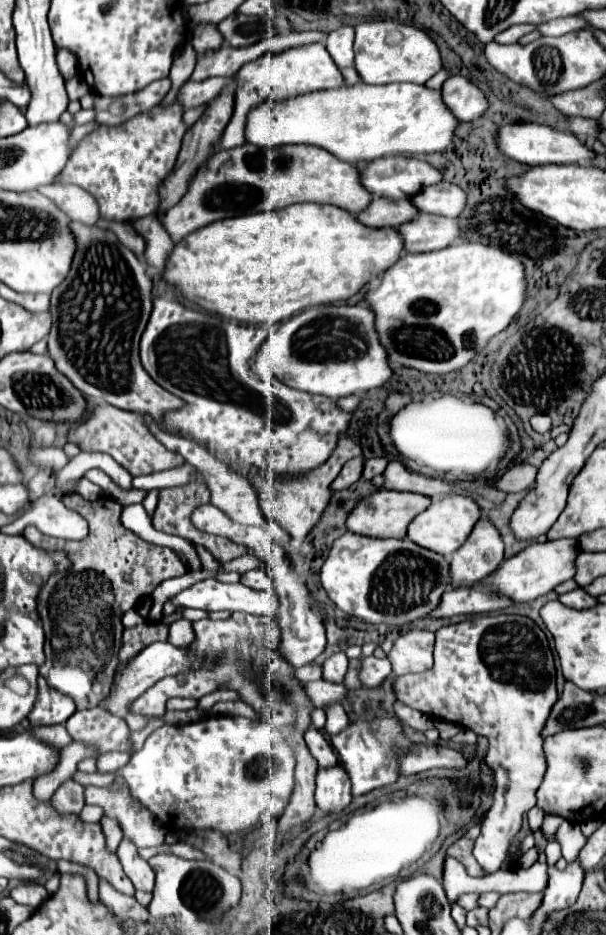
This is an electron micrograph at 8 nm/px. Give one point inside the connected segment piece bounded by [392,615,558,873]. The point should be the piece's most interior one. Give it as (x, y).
(497, 677)

